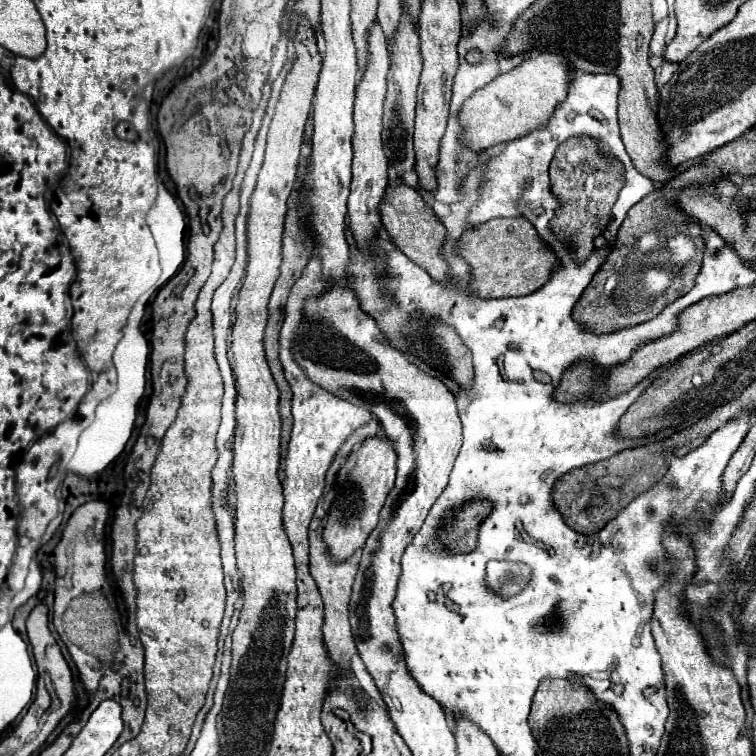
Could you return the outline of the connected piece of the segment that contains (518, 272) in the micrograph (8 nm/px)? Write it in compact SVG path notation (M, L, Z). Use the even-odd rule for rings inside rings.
M524 217L492 219L484 225L470 227L456 243L458 253L470 265L470 289L476 297L520 297L540 289L552 273L556 255L540 239L534 225Z

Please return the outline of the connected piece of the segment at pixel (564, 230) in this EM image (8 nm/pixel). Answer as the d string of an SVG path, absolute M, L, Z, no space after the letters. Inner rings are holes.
M570 137L556 149L550 163L550 185L560 201L556 215L550 221L552 233L568 247L572 259L580 265L596 249L594 237L602 235L612 219L612 207L624 185L624 167L614 155L604 153L596 139Z

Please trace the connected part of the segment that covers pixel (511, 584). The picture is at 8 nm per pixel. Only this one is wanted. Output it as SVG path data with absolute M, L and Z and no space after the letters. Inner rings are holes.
M488 561L488 567L486 567L488 587L496 587L500 595L516 595L516 591L528 585L530 575L532 575L530 567L524 563Z

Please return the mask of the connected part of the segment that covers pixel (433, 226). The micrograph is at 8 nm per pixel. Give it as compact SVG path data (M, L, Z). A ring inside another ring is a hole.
M390 179L386 195L380 203L380 219L384 229L388 231L388 235L392 237L394 245L416 265L420 265L422 269L426 269L432 279L442 281L446 279L446 271L448 271L448 263L444 261L444 257L440 255L440 247L446 239L446 229L444 225L436 219L434 211L422 201L422 195L408 187L402 179Z

